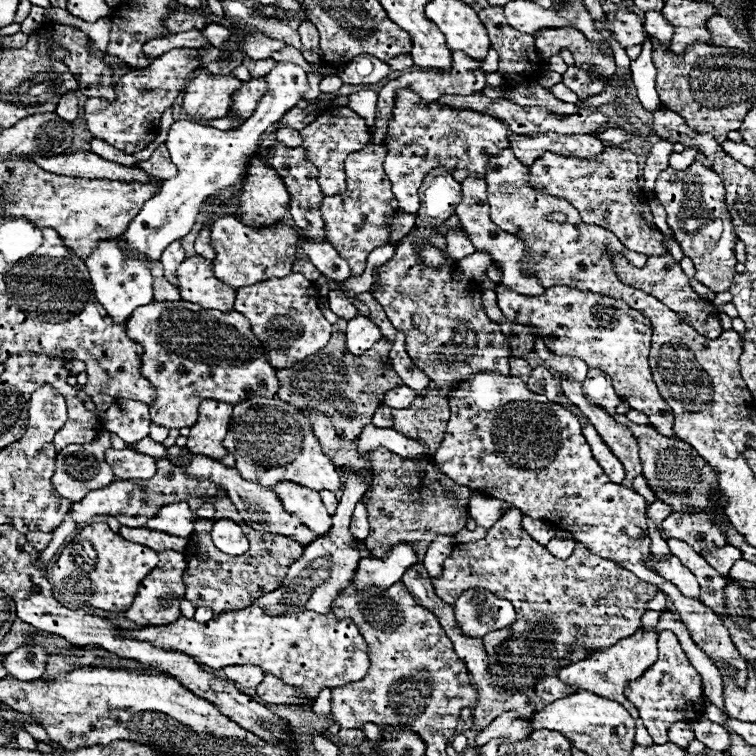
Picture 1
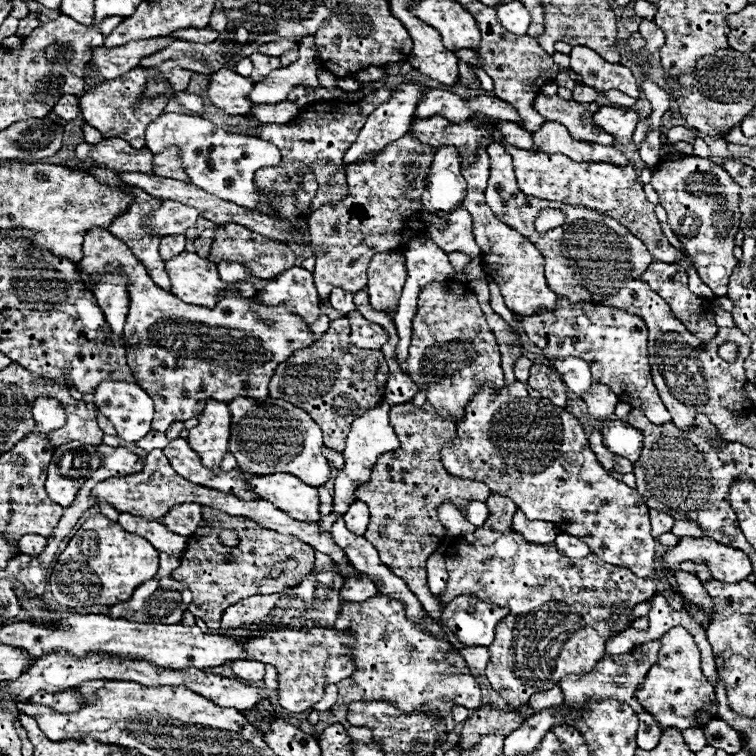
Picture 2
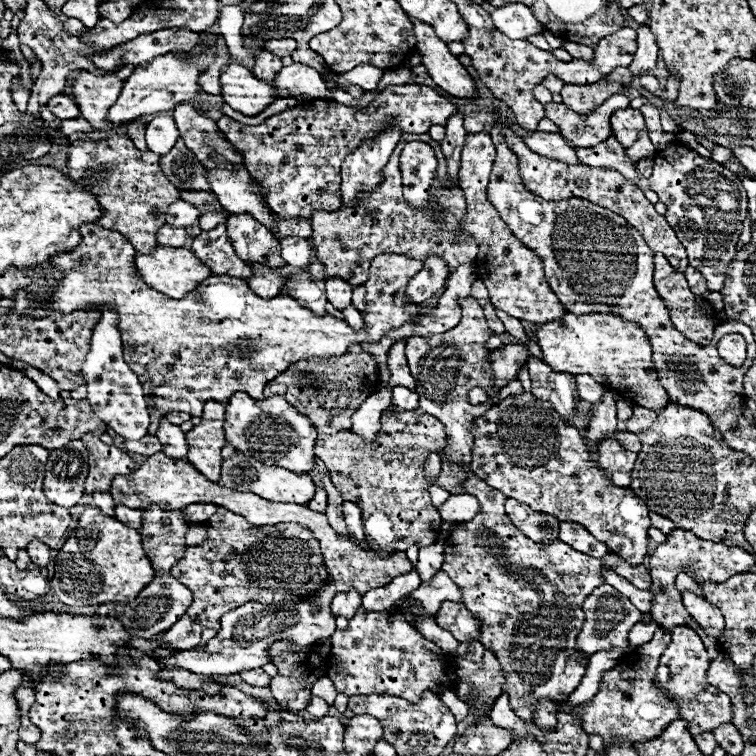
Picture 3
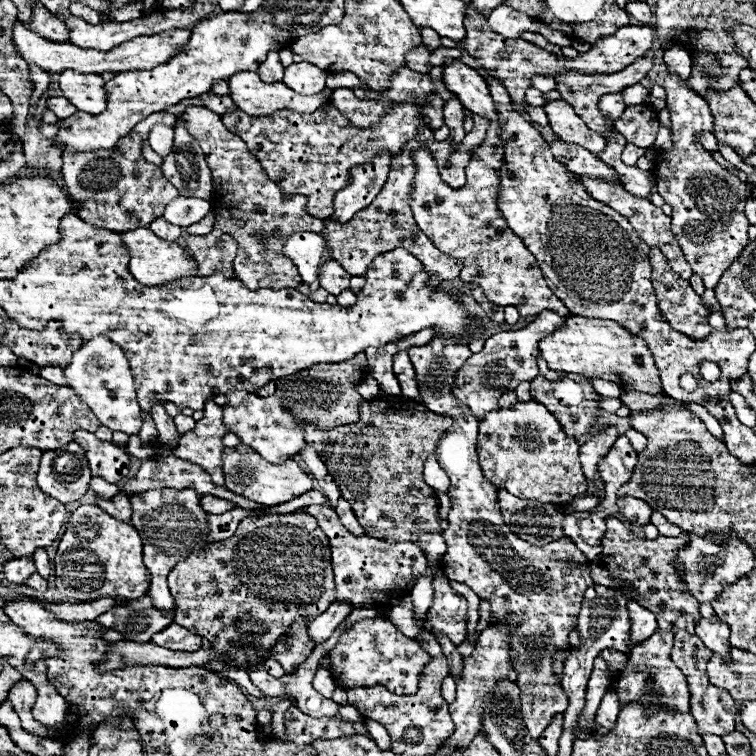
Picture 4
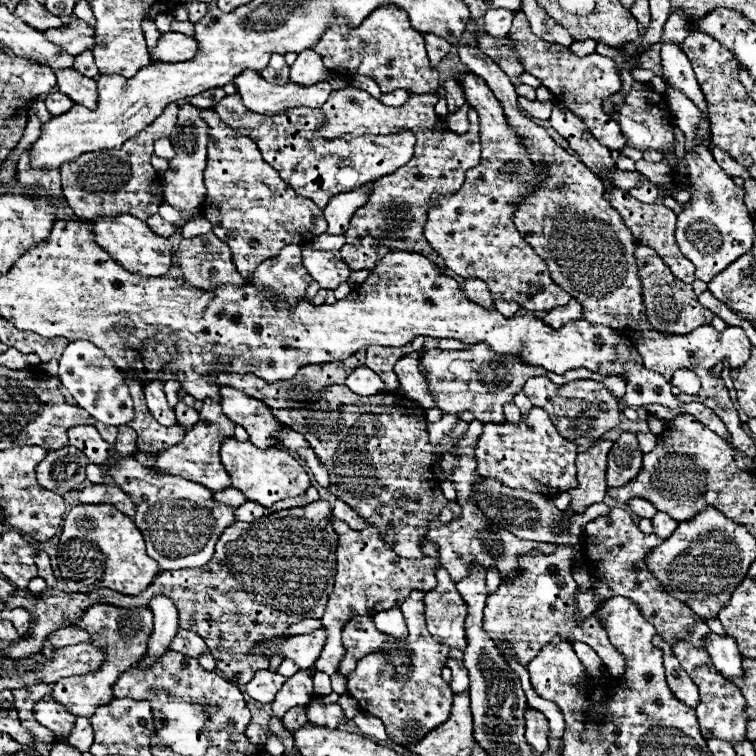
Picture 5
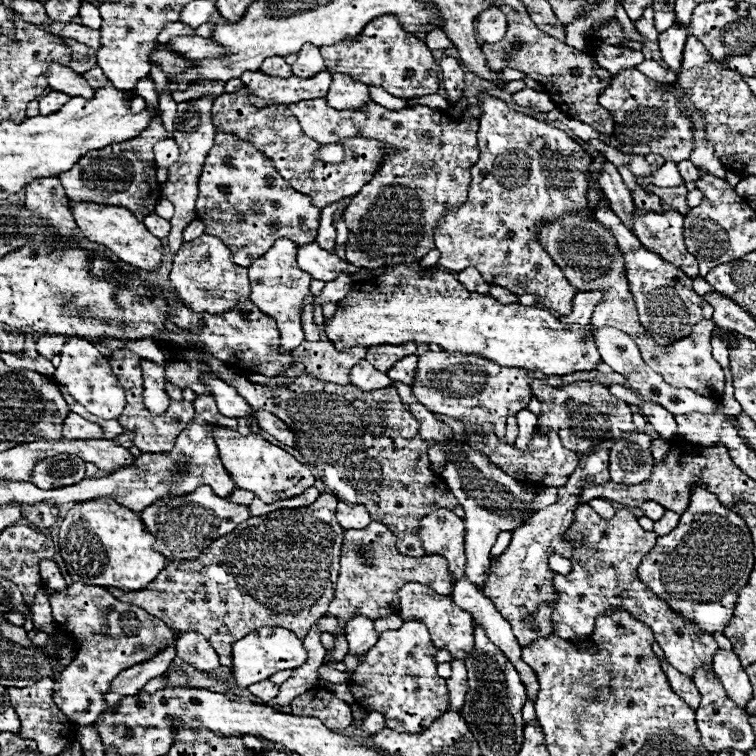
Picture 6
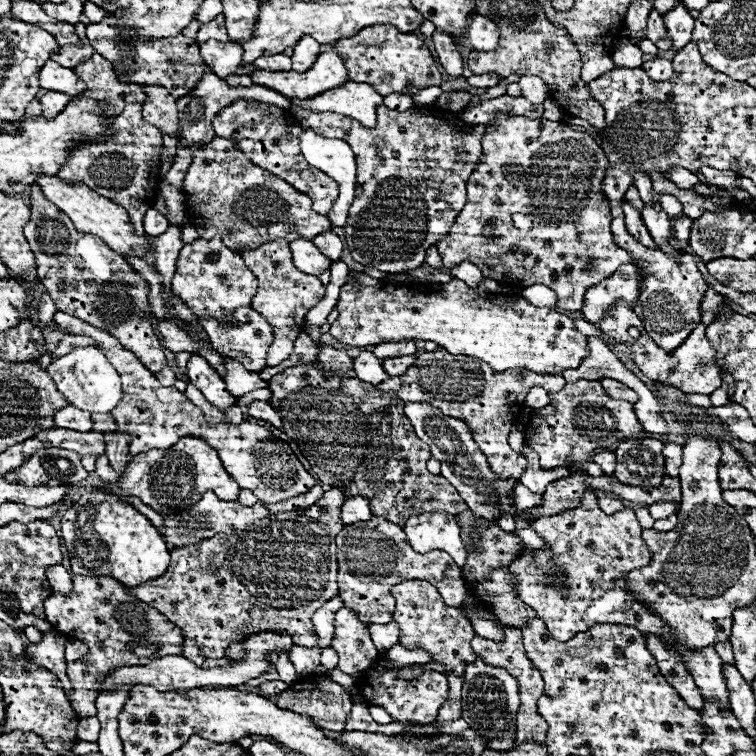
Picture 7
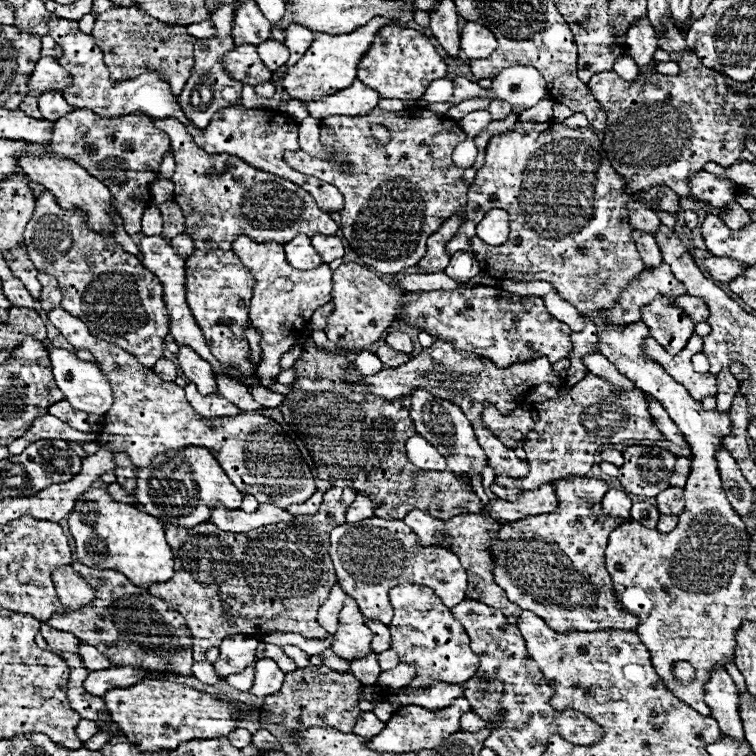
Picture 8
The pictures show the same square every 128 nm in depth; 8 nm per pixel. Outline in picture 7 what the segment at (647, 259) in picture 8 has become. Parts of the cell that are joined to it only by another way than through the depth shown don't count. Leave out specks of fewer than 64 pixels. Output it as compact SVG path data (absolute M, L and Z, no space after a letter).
M622 198L622 210L624 210L624 216L626 216L626 228L628 228L628 232L630 232L640 244L644 244L646 248L652 248L652 250L654 250L656 244L654 244L654 240L650 238L646 226L642 224L640 212L638 212L634 206L630 206L630 204L626 202L626 198Z

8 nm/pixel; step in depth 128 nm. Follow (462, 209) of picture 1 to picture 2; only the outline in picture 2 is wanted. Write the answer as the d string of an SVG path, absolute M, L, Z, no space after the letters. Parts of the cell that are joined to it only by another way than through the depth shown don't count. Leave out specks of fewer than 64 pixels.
M478 150L478 162L476 164L462 166L462 176L468 182L468 192L466 192L462 206L472 216L472 232L474 232L476 244L482 250L482 268L486 270L486 276L490 276L494 282L498 282L506 306L514 314L522 314L522 316L532 316L534 312L538 312L542 308L554 310L556 308L556 294L550 292L550 288L546 286L544 258L542 258L540 250L528 238L524 238L520 232L502 224L492 214L492 210L486 206L484 190L486 190L488 176L490 176L486 150Z

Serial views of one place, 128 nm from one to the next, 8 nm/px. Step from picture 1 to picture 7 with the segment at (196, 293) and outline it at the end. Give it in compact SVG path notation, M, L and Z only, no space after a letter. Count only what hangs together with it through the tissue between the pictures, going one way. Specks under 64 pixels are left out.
M40 176L36 182L40 184L40 188L46 194L46 198L50 202L54 202L62 212L66 212L70 216L70 220L74 222L78 232L100 236L110 248L114 248L114 252L118 252L124 258L126 256L144 258L146 252L150 252L150 240L146 240L146 236L136 236L134 234L134 226L130 224L130 216L128 216L128 212L122 206L110 202L104 196L98 196L88 186L64 184L58 176Z

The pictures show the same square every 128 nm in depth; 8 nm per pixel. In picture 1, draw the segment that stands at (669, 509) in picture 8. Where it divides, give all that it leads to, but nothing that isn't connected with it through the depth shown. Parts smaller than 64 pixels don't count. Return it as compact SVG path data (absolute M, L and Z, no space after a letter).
M478 372L462 380L450 390L448 400L450 400L448 430L446 430L444 442L434 454L434 462L450 480L454 480L456 484L480 490L486 496L494 496L504 502L510 502L530 518L550 520L550 524L556 524L560 530L572 532L578 542L590 548L590 552L602 558L608 558L616 564L622 564L622 568L634 572L640 580L658 586L676 606L676 612L680 614L682 624L688 628L698 648L702 648L716 666L718 666L716 660L724 660L728 666L736 668L736 672L732 674L734 682L746 684L746 676L748 676L746 658L742 658L740 652L734 648L734 642L730 640L730 632L722 624L718 614L714 614L712 608L704 606L700 600L682 596L682 592L678 592L674 584L654 574L644 564L644 556L650 554L650 538L646 534L646 516L644 516L646 502L640 494L624 488L622 484L612 484L608 480L608 476L602 472L598 462L592 458L590 446L582 438L580 422L572 412L568 412L560 404L550 402L546 396L530 392L520 378L502 376L496 372L486 372L486 374Z

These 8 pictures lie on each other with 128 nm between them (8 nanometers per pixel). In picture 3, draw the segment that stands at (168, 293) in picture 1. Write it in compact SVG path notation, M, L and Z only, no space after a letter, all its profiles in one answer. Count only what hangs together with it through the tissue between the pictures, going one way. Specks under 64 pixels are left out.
M118 134L102 140L76 142L78 144L68 146L68 176L82 182L82 186L90 190L104 208L104 216L96 224L122 232L126 240L132 242L136 252L154 252L158 246L156 232L162 228L162 224L166 224L166 208L178 200L178 190L160 170L158 154L140 152L134 148L130 138Z

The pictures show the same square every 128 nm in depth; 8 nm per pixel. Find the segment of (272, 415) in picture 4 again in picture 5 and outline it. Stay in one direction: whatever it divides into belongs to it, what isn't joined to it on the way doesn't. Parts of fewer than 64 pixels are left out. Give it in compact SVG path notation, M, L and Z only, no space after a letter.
M222 386L220 394L222 394L220 404L224 414L232 422L246 428L250 442L254 446L270 448L278 444L278 432L282 432L282 428L286 426L272 416L270 408L262 400L256 400L230 386Z

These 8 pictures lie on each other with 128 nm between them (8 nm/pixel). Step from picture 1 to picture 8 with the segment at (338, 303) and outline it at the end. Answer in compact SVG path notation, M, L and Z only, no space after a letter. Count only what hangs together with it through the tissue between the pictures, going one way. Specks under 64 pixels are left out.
M298 234L294 240L286 242L284 248L286 248L286 258L290 266L298 270L310 270L310 268L318 268L324 264L306 234Z

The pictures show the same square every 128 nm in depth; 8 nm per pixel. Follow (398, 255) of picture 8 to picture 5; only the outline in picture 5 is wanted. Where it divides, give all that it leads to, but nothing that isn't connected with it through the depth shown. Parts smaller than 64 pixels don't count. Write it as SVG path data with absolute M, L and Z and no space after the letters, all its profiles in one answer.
M344 88L340 92L332 92L328 102L322 106L324 114L326 114L326 122L322 124L320 132L326 138L338 138L346 132L368 132L368 134L394 134L400 132L402 128L408 128L416 134L416 148L414 148L414 156L412 160L398 168L394 174L382 176L376 180L372 196L368 200L368 204L364 204L362 208L358 208L358 212L352 216L350 220L350 228L344 232L346 236L346 244L340 248L342 260L352 268L352 270L372 270L376 266L376 262L380 258L384 258L386 254L394 252L394 250L408 250L408 252L416 252L422 254L426 258L430 258L432 262L438 264L440 256L430 248L430 244L426 242L422 228L426 222L426 200L432 194L454 194L458 192L458 188L464 184L464 174L468 168L478 166L480 162L480 130L478 130L478 113L473 108L468 112L469 131L463 135L458 135L442 126L436 126L440 122L438 114L434 112L434 104L438 102L438 94L430 92L430 94L414 94L410 96L410 100L402 106L384 106L380 101L363 90L358 88Z

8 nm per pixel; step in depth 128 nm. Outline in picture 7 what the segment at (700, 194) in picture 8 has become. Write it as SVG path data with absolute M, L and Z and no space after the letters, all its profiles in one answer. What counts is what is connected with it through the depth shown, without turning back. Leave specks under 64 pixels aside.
M672 168L672 170L666 174L666 178L668 178L670 182L674 182L678 188L684 188L684 190L694 188L694 184L698 184L698 178L696 178L690 170L686 170L686 168Z

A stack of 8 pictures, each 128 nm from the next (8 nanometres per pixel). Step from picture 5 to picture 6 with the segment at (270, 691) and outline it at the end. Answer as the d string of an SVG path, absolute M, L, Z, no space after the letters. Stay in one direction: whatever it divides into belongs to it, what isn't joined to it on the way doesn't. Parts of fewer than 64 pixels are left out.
M262 680L262 682L258 682L258 684L252 684L248 690L250 690L250 694L254 694L256 698L260 698L260 700L264 700L264 702L270 702L270 700L276 698L276 694L278 694L278 684L272 684L270 680Z

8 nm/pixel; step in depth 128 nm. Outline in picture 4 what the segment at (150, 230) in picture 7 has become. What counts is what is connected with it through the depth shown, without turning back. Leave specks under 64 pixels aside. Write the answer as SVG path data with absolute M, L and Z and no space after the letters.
M156 218L152 224L150 224L150 230L162 238L162 240L170 240L170 242L176 242L180 236L182 236L182 228L166 222L164 218Z

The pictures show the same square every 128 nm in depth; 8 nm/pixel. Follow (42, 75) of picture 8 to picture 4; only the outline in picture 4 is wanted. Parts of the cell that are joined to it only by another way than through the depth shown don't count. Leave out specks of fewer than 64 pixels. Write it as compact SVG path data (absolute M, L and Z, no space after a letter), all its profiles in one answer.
M64 70L58 76L60 90L78 110L98 116L106 110L108 92L104 88L106 80L100 74L82 74L76 70Z

